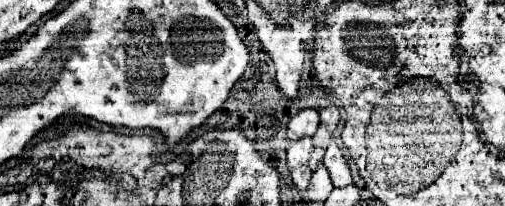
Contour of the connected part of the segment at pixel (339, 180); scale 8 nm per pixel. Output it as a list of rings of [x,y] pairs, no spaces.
[[[329,147],[325,157],[323,157],[323,165],[327,167],[329,175],[331,175],[331,181],[335,187],[347,187],[351,185],[351,171],[347,167],[347,161],[345,157],[341,155],[341,149],[339,147]]]

